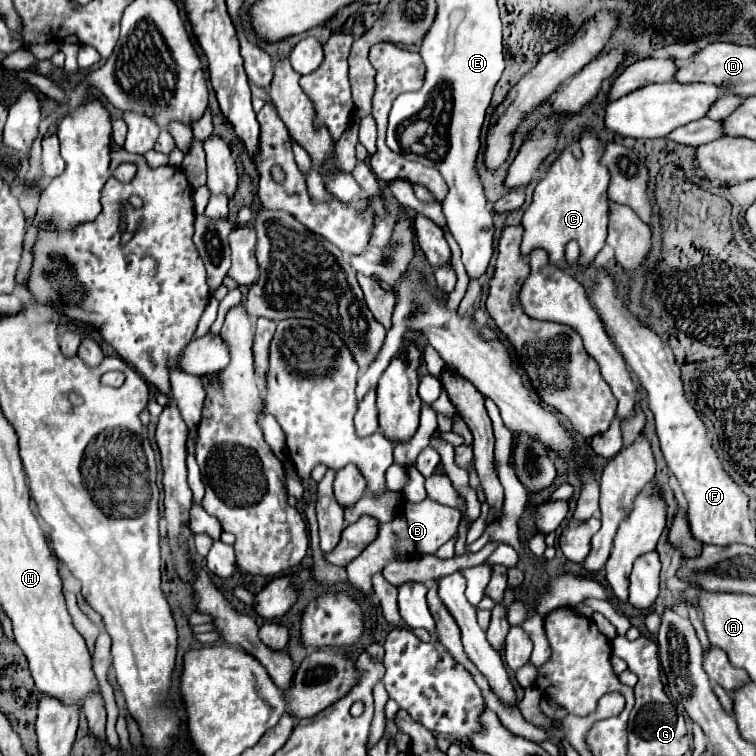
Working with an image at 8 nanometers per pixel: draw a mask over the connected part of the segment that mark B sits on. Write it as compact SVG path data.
M426 497L420 503L406 502L397 512L395 520L381 524L379 528L379 536L355 558L347 564L347 578L349 582L359 588L365 594L371 594L371 576L375 572L381 572L385 568L385 564L389 564L391 560L405 560L405 556L415 558L415 556L427 556L427 554L435 554L445 542L449 542L451 538L455 538L457 527L461 520L461 513L457 509L439 503Z

